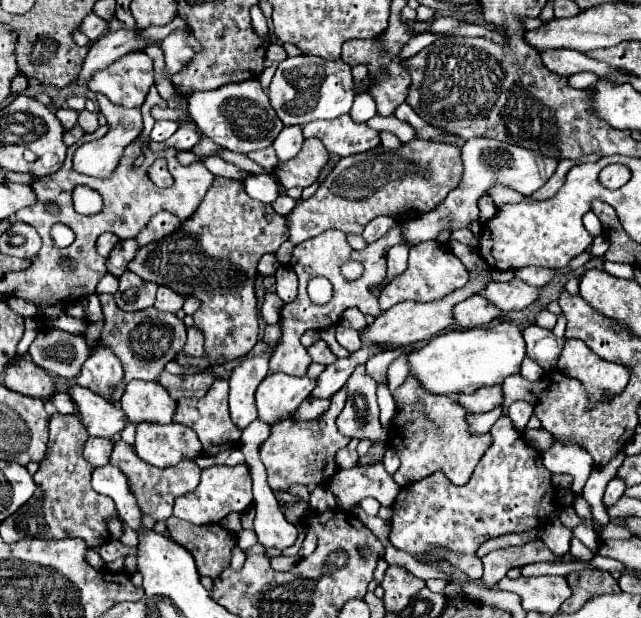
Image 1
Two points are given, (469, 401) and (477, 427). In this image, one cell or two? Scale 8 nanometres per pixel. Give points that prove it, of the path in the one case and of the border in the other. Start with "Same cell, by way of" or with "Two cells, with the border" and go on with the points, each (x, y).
Two cells, with the border (470, 415), (487, 413), (488, 411), (493, 411), (495, 408), (502, 406)

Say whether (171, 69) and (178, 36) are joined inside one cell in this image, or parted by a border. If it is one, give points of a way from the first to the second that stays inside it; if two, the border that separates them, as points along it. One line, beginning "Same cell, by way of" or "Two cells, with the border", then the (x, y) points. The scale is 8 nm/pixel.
Same cell, by way of (172, 53)

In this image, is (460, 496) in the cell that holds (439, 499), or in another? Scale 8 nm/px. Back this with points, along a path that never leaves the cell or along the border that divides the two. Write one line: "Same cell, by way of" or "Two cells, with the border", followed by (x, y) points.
Same cell, by way of (451, 503)

